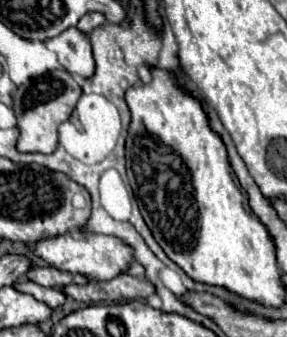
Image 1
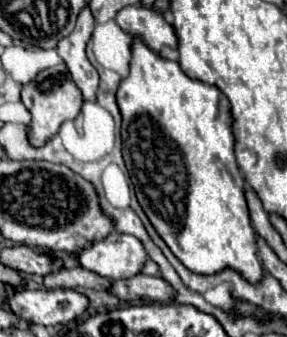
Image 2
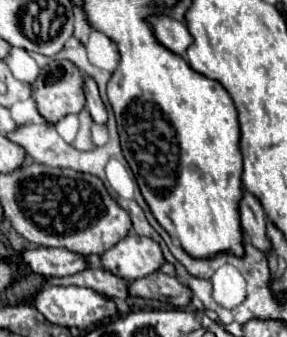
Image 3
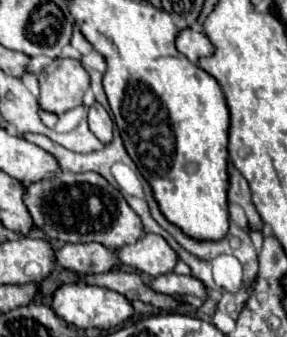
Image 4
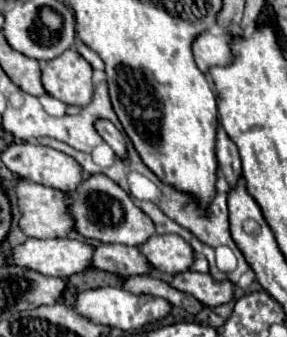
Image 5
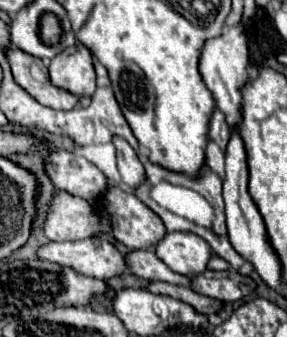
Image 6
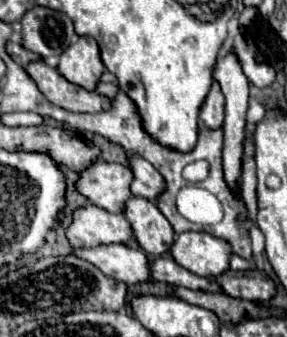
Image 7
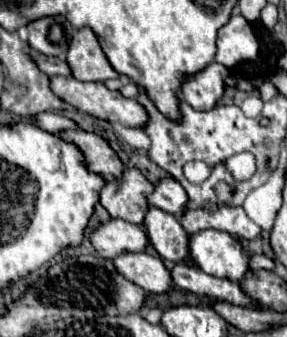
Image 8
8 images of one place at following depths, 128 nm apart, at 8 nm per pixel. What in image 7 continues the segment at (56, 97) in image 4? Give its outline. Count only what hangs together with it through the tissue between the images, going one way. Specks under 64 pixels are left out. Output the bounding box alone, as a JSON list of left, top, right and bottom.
[58,36,104,90]

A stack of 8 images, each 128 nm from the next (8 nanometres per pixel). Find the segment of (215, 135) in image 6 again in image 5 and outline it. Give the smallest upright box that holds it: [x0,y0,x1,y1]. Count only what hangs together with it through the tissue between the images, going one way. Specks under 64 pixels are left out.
[216,124,242,186]

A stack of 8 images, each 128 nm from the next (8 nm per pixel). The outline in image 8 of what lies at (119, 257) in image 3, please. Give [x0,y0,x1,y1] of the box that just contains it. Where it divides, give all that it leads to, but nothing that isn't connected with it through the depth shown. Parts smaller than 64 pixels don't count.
[190,230,250,282]

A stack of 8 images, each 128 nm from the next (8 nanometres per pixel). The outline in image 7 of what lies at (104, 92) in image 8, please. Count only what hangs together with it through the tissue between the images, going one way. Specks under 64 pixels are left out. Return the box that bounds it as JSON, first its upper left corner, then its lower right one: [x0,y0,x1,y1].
[28,64,112,112]

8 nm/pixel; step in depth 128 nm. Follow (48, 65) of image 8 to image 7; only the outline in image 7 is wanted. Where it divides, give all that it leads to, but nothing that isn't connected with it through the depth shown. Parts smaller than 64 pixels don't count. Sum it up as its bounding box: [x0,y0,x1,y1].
[8,42,40,66]

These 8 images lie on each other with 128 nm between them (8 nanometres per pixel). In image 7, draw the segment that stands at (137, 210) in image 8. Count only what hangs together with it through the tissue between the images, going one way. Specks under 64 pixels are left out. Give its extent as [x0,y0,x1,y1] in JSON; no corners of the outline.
[78,162,132,214]

